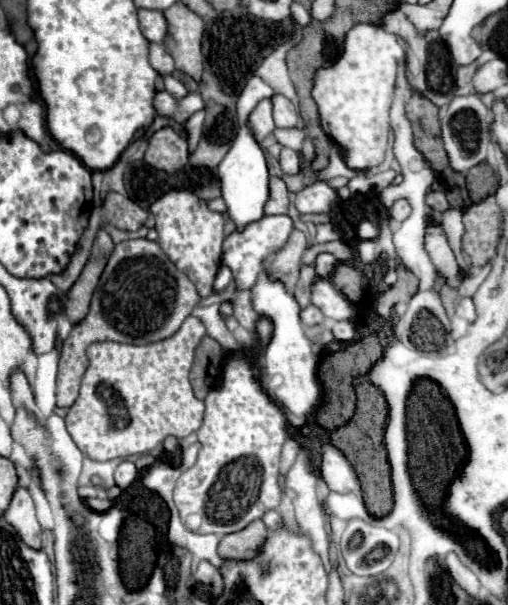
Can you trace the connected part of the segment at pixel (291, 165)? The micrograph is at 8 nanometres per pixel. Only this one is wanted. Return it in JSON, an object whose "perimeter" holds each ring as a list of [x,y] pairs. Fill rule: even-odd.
{"perimeter":[[[283,147],[283,149],[281,149],[279,163],[281,163],[281,169],[283,169],[287,175],[297,175],[297,173],[299,173],[299,159],[297,159],[297,153],[295,153],[293,149]]]}

